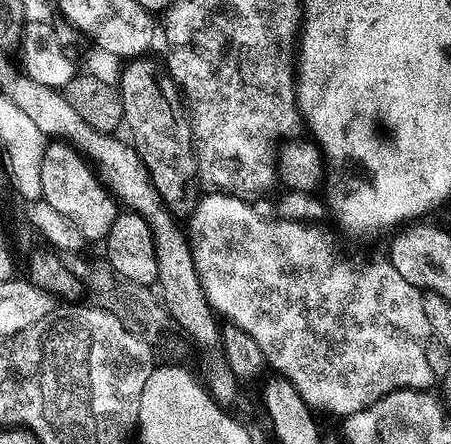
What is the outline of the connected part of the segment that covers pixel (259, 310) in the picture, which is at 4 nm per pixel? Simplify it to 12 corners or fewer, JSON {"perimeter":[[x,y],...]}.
{"perimeter":[[208,193],[208,304],[313,409],[431,388],[420,288]]}

